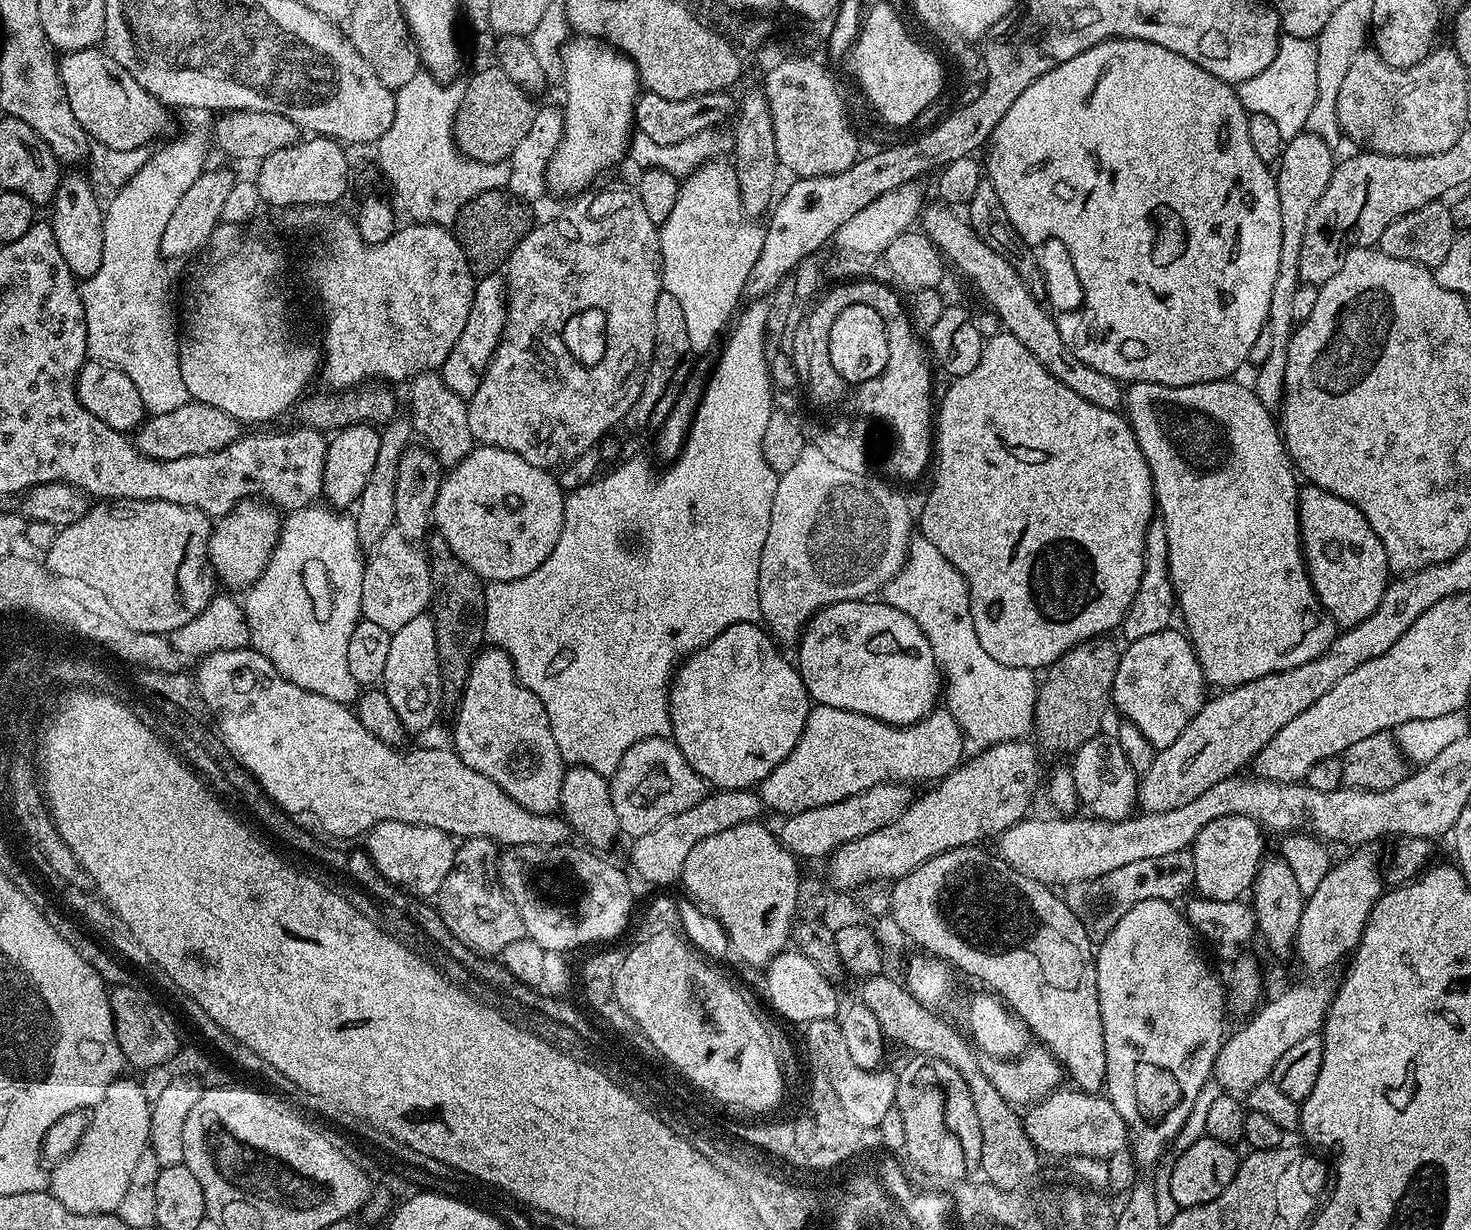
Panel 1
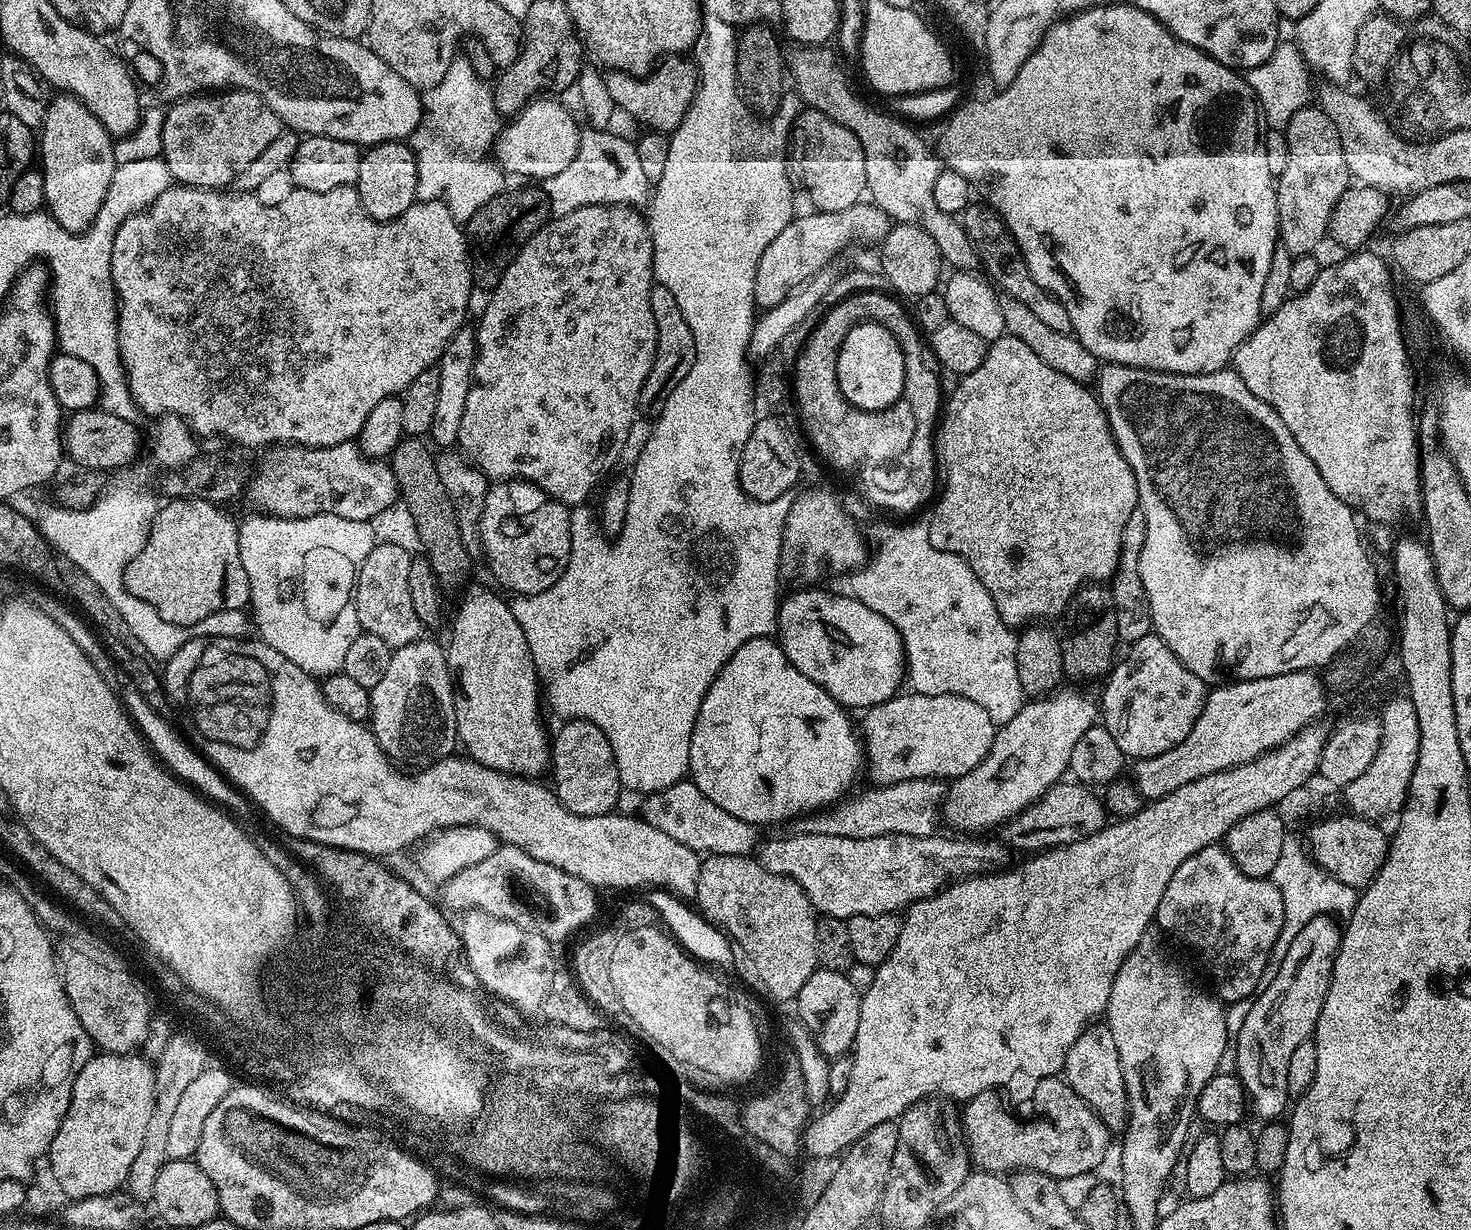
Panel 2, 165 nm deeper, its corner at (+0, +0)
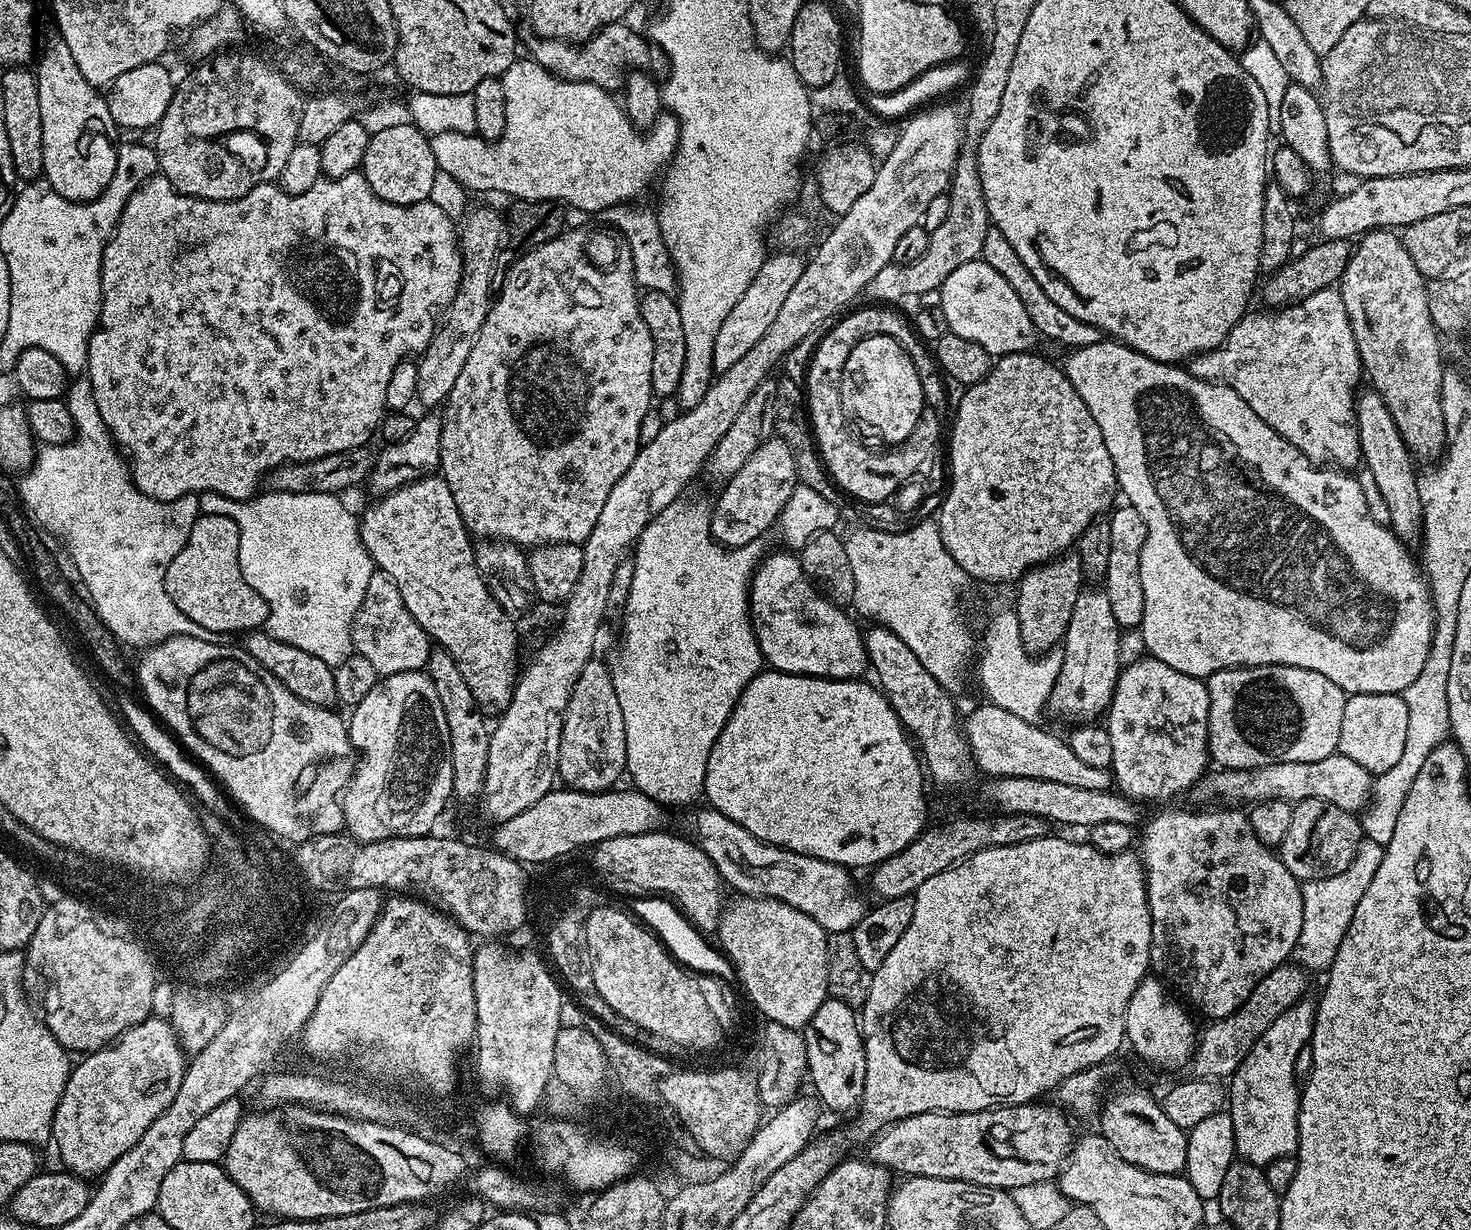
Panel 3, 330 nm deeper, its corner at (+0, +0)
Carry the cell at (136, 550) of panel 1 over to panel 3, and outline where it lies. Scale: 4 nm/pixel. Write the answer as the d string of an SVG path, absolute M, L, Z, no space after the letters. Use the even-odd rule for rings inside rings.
M201 515L194 522L188 540L164 569L164 589L170 594L174 606L186 618L198 622L205 633L240 632L247 634L265 627L268 607L246 582L238 562L238 526L231 515Z

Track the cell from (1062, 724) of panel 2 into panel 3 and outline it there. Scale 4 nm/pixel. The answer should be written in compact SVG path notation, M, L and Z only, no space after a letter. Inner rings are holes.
M1099 587L1088 589L1081 590L1078 602L1074 602L1074 614L1070 614L1070 626L1066 626L1062 641L1062 666L1046 705L1049 713L1076 720L1072 722L1092 722L1107 713L1122 667L1122 630L1114 622L1110 598Z

